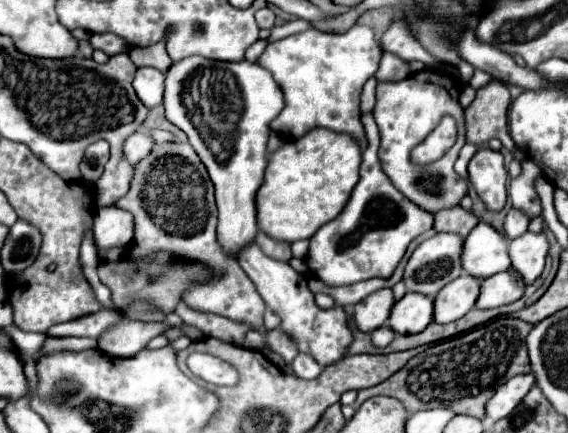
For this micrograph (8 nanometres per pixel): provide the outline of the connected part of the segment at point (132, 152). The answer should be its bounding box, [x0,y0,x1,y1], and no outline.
[123,133,153,165]

